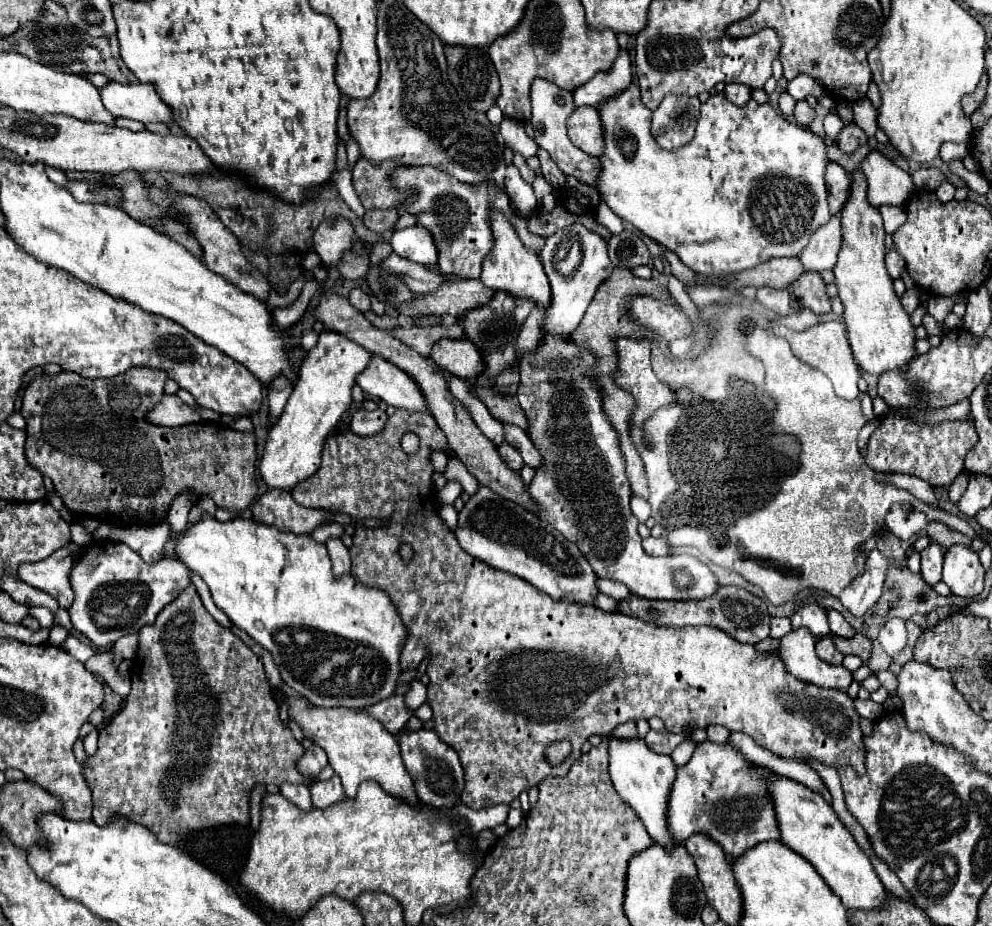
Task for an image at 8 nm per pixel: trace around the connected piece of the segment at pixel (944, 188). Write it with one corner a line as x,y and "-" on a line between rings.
946,181
946,183
942,183
934,193
936,193
936,197
938,197
942,203
948,203
948,201
954,199
954,185

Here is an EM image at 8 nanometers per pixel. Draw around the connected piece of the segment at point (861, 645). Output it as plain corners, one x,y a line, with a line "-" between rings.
862,633
854,635
852,639
834,637
834,643
836,643
836,649
840,649
844,655
858,655
864,663
868,661
870,651
872,651
872,641

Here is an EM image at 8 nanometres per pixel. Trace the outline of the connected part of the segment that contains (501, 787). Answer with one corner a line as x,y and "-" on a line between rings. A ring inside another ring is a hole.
397,409
393,415
388,417
388,421
383,429
377,435
372,437
360,437
352,433
333,433
327,438
326,444
322,452
322,462
320,469
314,473
314,477
306,479
304,483
300,483
298,489
292,491
294,499
298,503
302,503
304,507
328,507
332,511
340,511
340,513
348,513
348,515
356,515
358,519
364,519
366,515
372,517
390,517
392,521
386,527
380,529
366,529
362,525
356,525
356,535
354,535
354,545
350,547
350,557
352,557
352,573
360,579
360,583
364,585
376,585
380,589
384,589
392,601
396,603
400,617
404,619
404,625
410,631
410,637
404,645
402,651
402,667
404,669
414,669
420,665
420,661
424,656
429,656
429,662
426,668
426,673
429,676
430,682
428,684
428,703
434,707
434,731
438,733
438,737
448,743
460,757
460,763
464,767
464,795
460,795
462,803
470,809
482,809
482,807
492,807
498,803
510,805
522,791
528,791
532,785
538,785
544,777
548,775
566,775
572,767
572,763
580,757
580,747
582,743
590,737
590,735
600,735
600,737
608,737
612,733
612,729
624,721
638,721
638,719
650,719
650,717
658,717
664,721
666,729
672,733
684,733
684,727
690,725
692,729
704,729
708,725
722,725
730,731
742,731
746,735
750,735
758,745
770,749
776,755
782,757
790,757
790,759
798,759
802,761
804,755
812,757
812,759
820,759
822,763
828,763
828,767
834,765
852,765
856,767
858,773
864,771
864,743
862,743
862,731
860,731
860,715
854,709
854,701
838,689
824,689
812,683
804,683
792,675
788,675
788,669
784,667
782,659
778,655
766,655
766,653
758,653
754,645
746,645
746,643
738,643
736,639
732,639
728,633
724,633
718,627
712,625
700,625
700,627
660,627
656,623
644,623
636,617
628,617
624,613
608,613
602,611
598,607
584,607
584,603
560,603
556,599
552,599
550,595
544,595
540,589
532,587
528,581
504,573
500,569
494,569
486,563
480,563
480,559
474,559
472,555
464,553
456,541
456,537
452,535
452,531
442,523
442,519
436,513
436,499
434,499
434,487
432,487
432,473
434,467
430,463
430,455
434,451
440,449
448,449
448,441
444,431
438,427
434,417
429,410
424,412
410,413
403,409
-
404,433
418,433
420,439
420,449
412,455
402,451
400,439
-
402,543
410,543
414,549
412,561
404,561
398,553
398,547
-
556,741
570,741
572,743
572,753
570,757
562,763
562,765
550,765
544,759
544,749
550,743

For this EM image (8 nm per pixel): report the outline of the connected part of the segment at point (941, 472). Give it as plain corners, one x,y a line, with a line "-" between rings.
890,413
882,419
876,433
868,439
866,463
878,473
914,475
932,487
950,485
954,477
964,471
964,455
976,445
976,431
972,421
952,421
946,425
914,425
900,413

